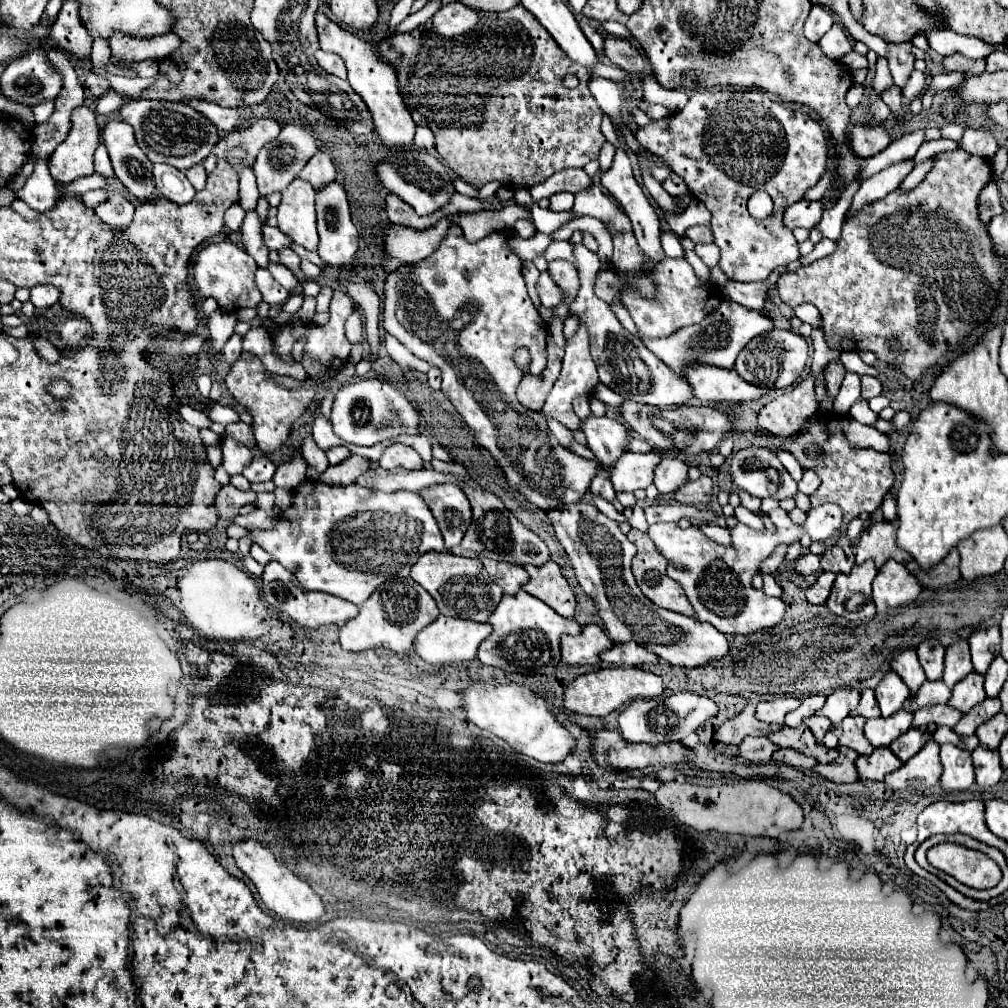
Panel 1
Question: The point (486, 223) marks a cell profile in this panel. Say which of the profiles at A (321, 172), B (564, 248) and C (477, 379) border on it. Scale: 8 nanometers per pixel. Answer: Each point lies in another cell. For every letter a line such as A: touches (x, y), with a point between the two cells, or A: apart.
A: apart
B: apart
C: touches (482, 237)

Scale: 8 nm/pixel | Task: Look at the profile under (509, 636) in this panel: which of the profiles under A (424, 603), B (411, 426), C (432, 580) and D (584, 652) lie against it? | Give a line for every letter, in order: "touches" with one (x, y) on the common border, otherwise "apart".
A: apart
B: apart
C: touches (494, 608)
D: touches (559, 641)

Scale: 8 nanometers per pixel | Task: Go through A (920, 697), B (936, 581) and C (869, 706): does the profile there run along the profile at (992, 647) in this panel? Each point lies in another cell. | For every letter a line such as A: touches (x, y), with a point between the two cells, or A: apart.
A: apart
B: apart
C: apart

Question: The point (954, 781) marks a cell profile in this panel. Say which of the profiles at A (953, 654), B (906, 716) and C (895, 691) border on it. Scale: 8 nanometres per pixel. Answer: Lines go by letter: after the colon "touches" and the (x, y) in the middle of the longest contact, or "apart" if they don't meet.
A: apart
B: apart
C: apart

